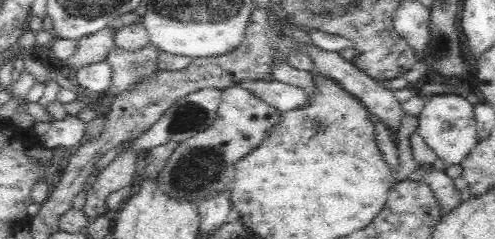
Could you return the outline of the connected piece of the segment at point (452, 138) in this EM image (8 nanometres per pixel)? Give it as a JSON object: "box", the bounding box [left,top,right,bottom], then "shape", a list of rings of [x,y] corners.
{"box":[416,91,478,166],"shape":[[[433,91],[427,94],[426,101],[420,114],[417,115],[416,132],[427,143],[427,146],[437,153],[446,166],[459,165],[472,153],[478,143],[474,105],[470,104],[464,95],[438,95]]]}

